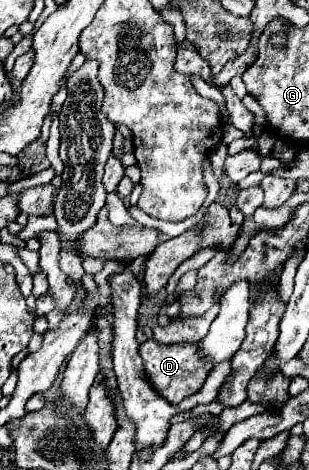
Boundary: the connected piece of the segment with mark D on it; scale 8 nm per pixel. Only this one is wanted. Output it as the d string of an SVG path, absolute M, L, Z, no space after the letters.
M148 339L146 343L142 343L140 347L140 355L144 359L144 367L148 373L150 383L154 385L154 389L168 401L172 401L172 405L180 403L184 397L194 395L206 381L206 377L210 375L212 369L208 369L208 365L204 365L204 361L200 361L200 357L196 357L196 345L198 343L178 343L178 345L158 345L156 339Z

